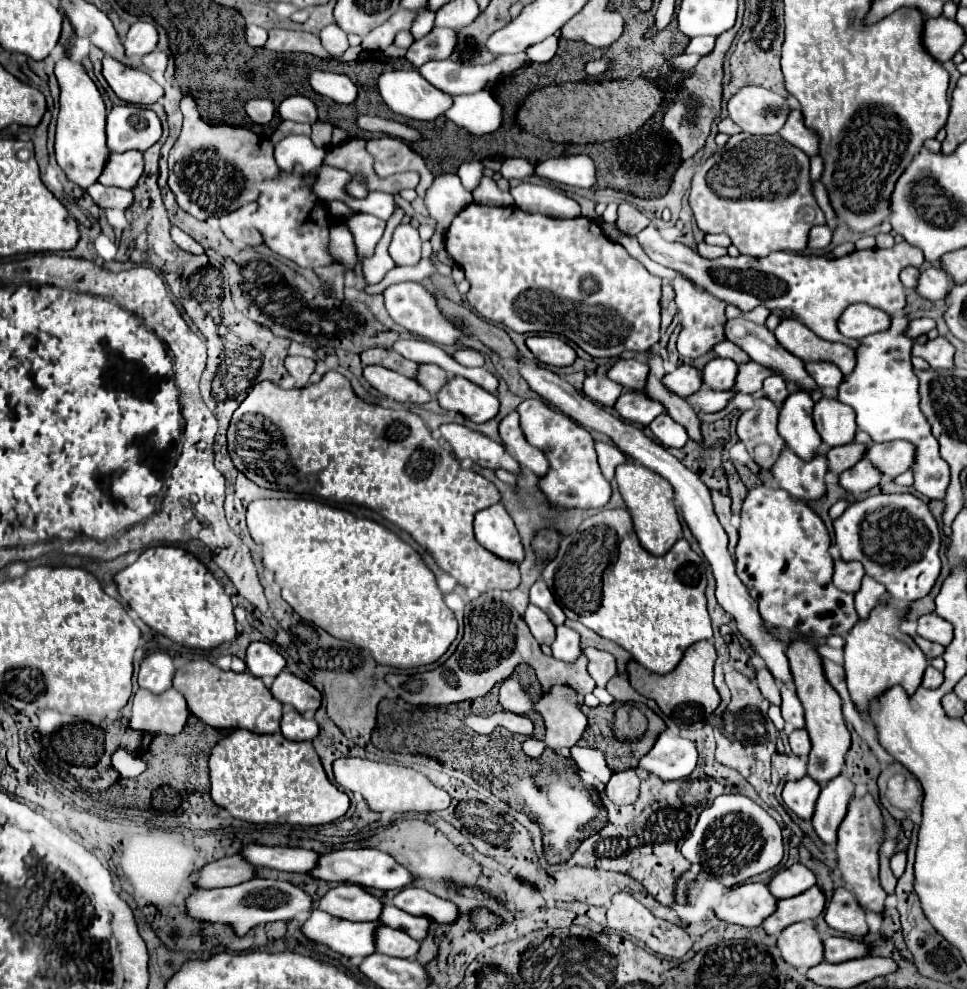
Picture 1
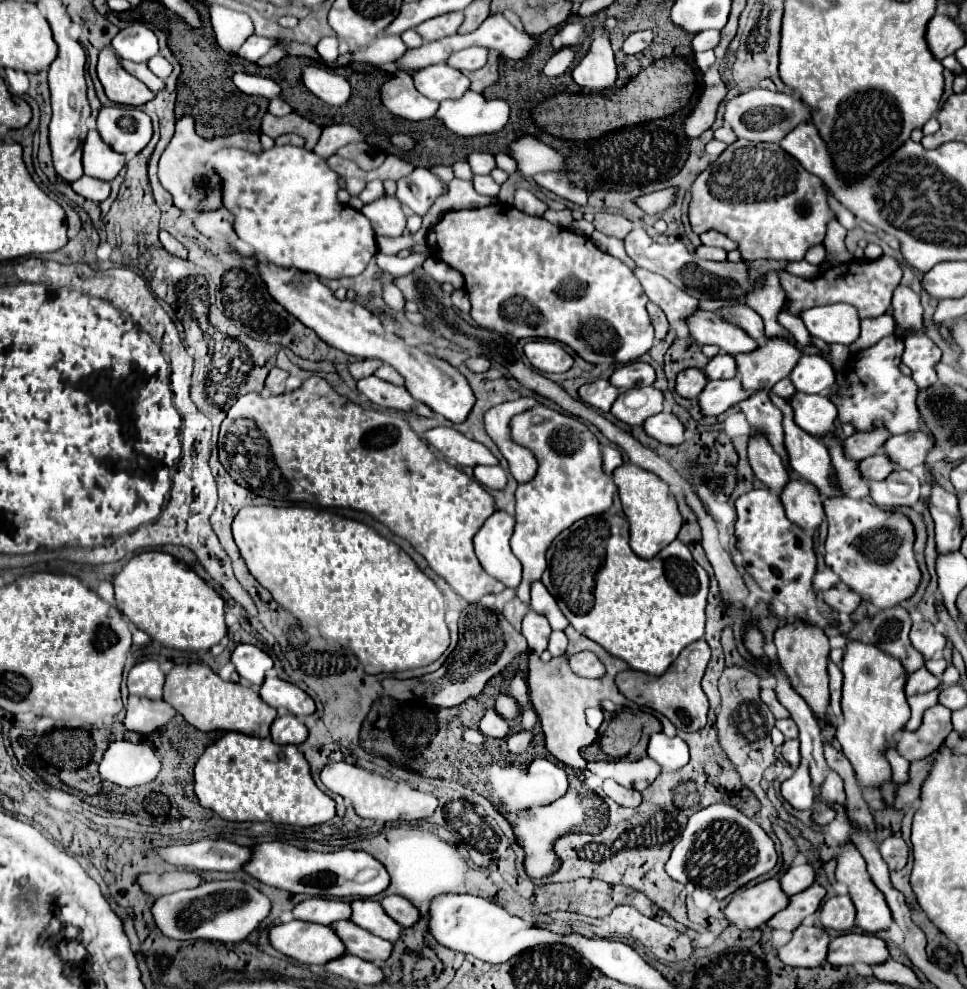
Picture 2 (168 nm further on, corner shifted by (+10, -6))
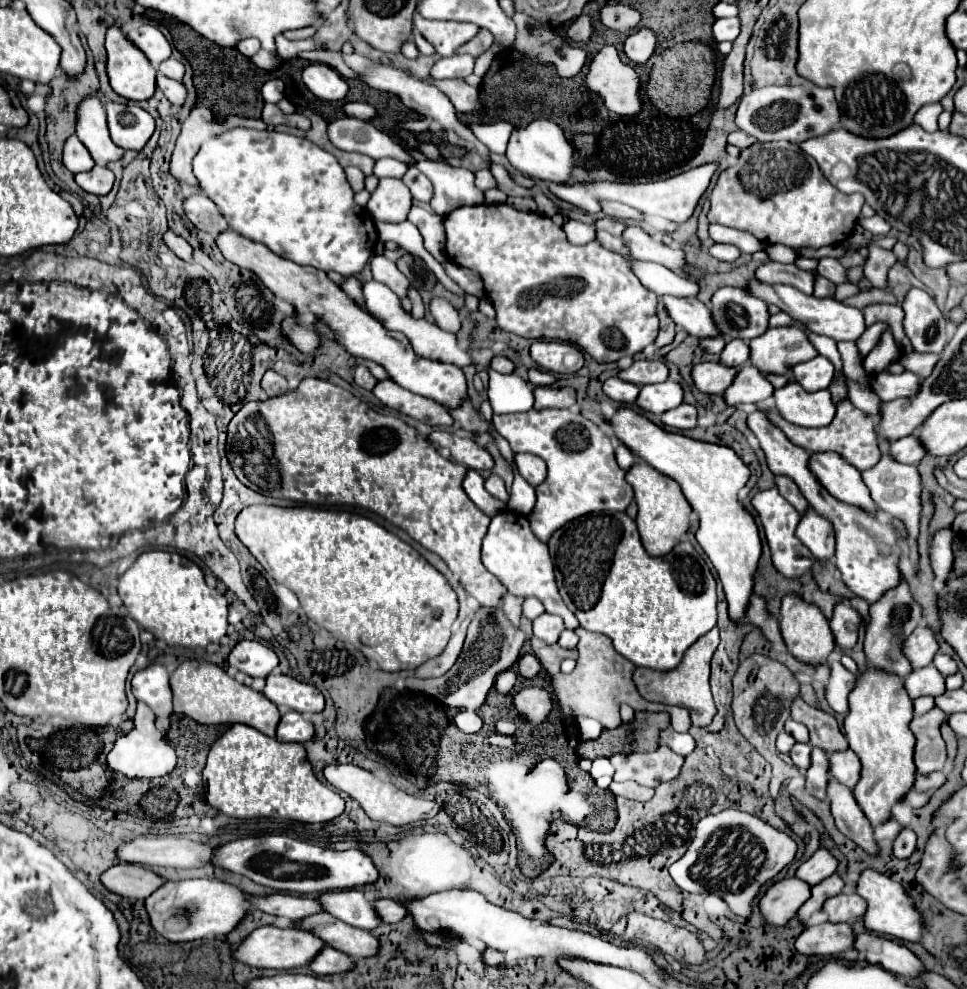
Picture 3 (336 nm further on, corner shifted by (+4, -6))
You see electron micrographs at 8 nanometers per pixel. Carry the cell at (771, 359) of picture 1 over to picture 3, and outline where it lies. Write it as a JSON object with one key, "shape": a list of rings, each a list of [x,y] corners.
{"shape":[[[662,296],[664,308],[670,314],[670,318],[682,326],[688,334],[696,338],[712,338],[718,336],[718,330],[714,330],[714,322],[710,322],[710,310],[706,304],[702,304],[698,298],[688,296]]]}

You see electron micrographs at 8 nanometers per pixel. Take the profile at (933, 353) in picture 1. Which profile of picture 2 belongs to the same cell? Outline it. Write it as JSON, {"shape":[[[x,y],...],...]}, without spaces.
{"shape":[[[908,336],[904,340],[904,364],[912,370],[912,380],[924,390],[924,386],[932,386],[936,376],[936,364],[940,362],[940,348],[928,336]]]}

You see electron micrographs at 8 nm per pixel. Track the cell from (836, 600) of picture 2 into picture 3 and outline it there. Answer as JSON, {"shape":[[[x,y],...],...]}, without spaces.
{"shape":[[[840,602],[834,608],[834,616],[830,620],[830,630],[834,634],[836,646],[840,646],[842,650],[854,648],[858,640],[858,628],[860,628],[858,612],[848,602]]]}

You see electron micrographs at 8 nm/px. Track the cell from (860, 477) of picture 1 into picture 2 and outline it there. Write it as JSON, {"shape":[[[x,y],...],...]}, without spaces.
{"shape":[[[882,452],[858,462],[858,472],[860,472],[862,480],[866,480],[866,482],[884,480],[892,470],[894,470],[892,462],[888,462],[888,458],[884,458]]]}

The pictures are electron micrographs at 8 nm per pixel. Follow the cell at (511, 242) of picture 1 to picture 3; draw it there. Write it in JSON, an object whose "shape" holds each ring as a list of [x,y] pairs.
{"shape":[[[508,204],[460,206],[444,218],[444,228],[448,258],[482,276],[486,296],[496,310],[502,330],[522,338],[564,340],[580,346],[598,362],[616,362],[622,356],[634,356],[654,342],[658,334],[656,294],[642,286],[620,254],[606,250],[596,240],[574,246],[566,240],[566,232],[548,216],[520,212]]]}

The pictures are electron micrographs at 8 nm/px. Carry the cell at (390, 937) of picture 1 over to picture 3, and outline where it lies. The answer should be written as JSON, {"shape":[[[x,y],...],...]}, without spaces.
{"shape":[[[326,912],[306,916],[298,922],[278,920],[276,924],[308,930],[314,936],[318,936],[324,944],[328,944],[328,946],[332,946],[332,948],[336,948],[336,950],[340,950],[352,958],[370,956],[370,954],[374,954],[374,950],[378,950],[378,940],[370,932],[346,926],[344,922],[338,922],[334,916],[330,916]]]}

